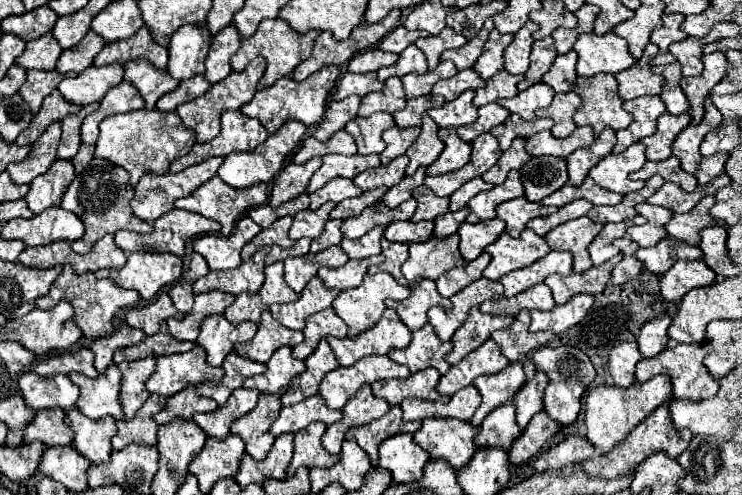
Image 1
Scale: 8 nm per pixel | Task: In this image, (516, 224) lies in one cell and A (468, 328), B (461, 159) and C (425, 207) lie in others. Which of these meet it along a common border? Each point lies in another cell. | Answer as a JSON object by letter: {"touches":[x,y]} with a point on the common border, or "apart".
{"A":"apart","B":"apart","C":"apart"}

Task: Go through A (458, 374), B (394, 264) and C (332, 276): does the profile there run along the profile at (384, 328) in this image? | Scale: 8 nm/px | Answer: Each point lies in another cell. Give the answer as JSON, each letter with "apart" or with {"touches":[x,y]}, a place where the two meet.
{"A":"apart","B":"apart","C":"apart"}

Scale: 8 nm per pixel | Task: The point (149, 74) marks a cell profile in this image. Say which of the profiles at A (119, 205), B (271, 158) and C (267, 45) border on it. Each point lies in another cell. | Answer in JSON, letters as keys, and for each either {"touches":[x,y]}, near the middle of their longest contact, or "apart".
{"A":"apart","B":"apart","C":"apart"}

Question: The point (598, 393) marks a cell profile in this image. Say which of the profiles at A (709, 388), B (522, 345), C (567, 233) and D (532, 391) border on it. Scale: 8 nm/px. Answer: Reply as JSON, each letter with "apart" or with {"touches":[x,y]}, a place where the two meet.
{"A":{"touches":[657,375]},"B":"apart","C":"apart","D":"apart"}

